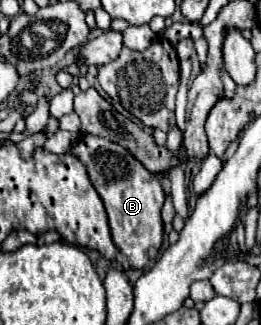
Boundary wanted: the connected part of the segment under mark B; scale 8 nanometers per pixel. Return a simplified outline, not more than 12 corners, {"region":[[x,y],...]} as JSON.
{"region":[[83,134],[69,150],[101,196],[115,246],[145,268],[163,242],[159,178]]}

